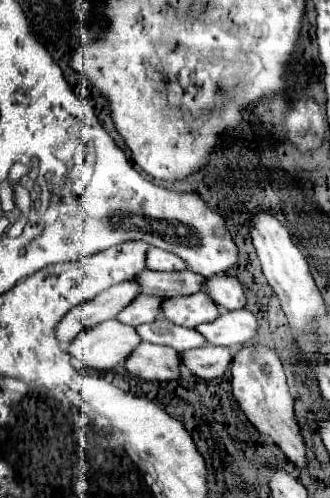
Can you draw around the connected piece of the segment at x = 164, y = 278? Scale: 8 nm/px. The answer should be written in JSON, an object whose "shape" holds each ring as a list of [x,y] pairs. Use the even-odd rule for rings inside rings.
{"shape":[[[145,270],[143,274],[137,276],[137,282],[141,282],[141,294],[173,298],[201,292],[201,282],[205,282],[205,278],[201,278],[201,274],[193,274],[191,270],[183,272]]]}

